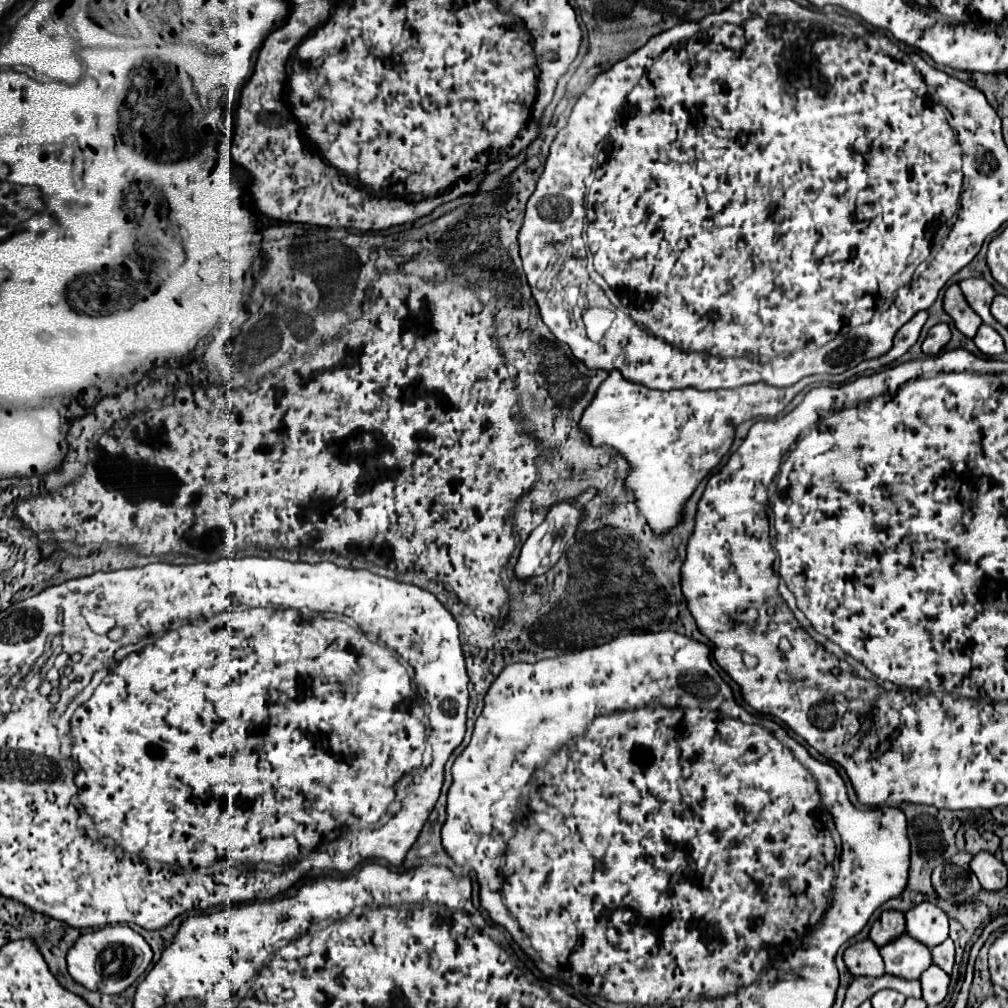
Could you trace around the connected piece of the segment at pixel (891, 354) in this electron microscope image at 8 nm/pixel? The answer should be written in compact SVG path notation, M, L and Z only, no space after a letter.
M917 312L909 322L905 322L905 324L899 328L899 332L897 332L897 336L895 336L895 340L893 340L893 348L891 348L889 352L885 352L885 356L879 356L879 358L875 358L875 360L863 362L863 368L861 368L861 370L879 370L879 368L883 368L883 366L889 366L889 364L891 364L893 360L897 360L901 354L905 354L905 352L917 342L919 332L921 332L925 320L927 320L927 312Z

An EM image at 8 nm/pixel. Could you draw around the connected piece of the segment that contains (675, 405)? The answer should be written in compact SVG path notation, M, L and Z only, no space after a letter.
M859 368L837 376L807 376L787 388L757 382L735 390L683 388L659 392L629 382L621 372L611 370L585 408L579 428L589 436L591 446L611 446L627 460L629 472L625 488L633 494L637 512L653 528L655 536L665 536L675 526L683 524L687 496L695 492L697 484L729 452L739 424L751 419L775 418L805 386L813 382L839 384L853 374L861 374Z

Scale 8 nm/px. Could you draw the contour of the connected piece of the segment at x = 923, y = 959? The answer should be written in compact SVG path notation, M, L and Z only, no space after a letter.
M907 934L885 944L881 948L881 956L885 962L885 972L905 980L919 980L919 976L931 966L929 948L921 946L921 942Z

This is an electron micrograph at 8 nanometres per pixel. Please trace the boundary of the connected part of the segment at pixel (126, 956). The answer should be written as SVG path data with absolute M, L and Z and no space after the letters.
M117 924L83 934L73 944L67 958L69 958L67 960L69 974L73 976L75 982L79 982L87 990L97 990L103 994L121 994L147 970L153 952L141 934L137 934L129 926Z

